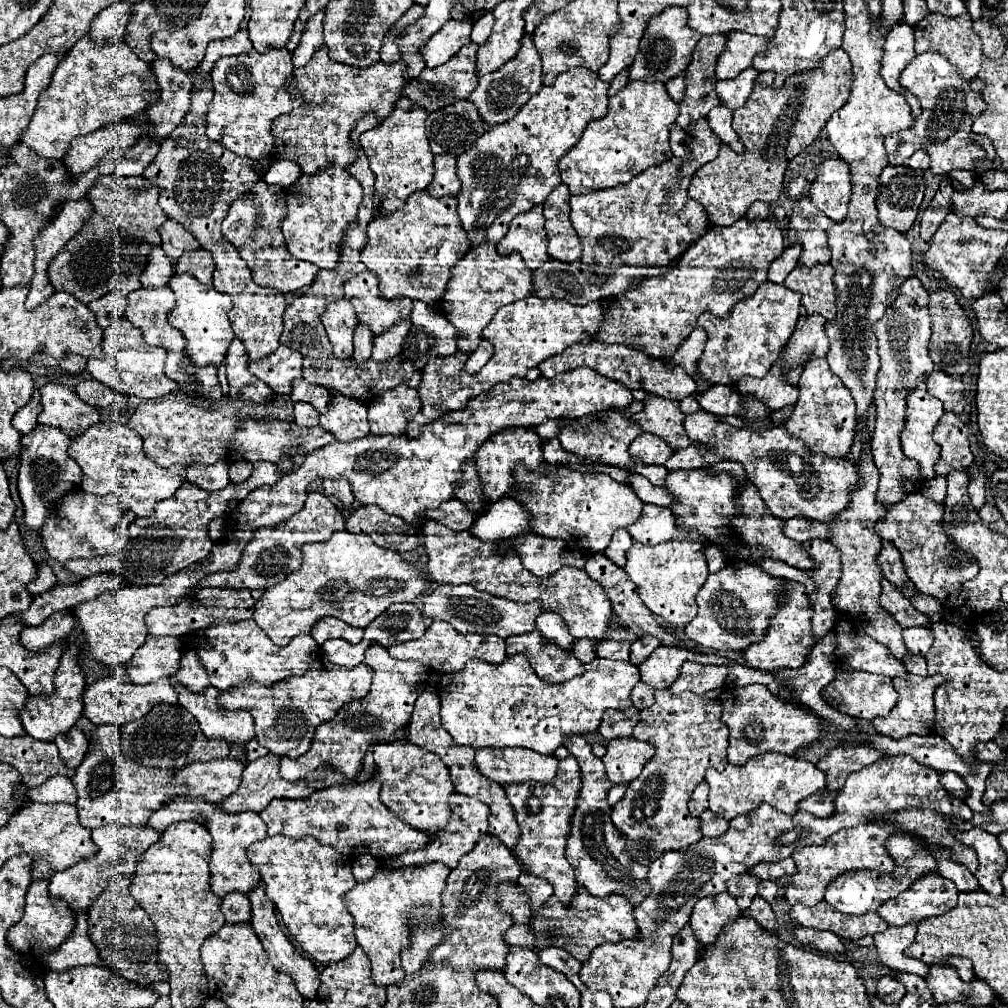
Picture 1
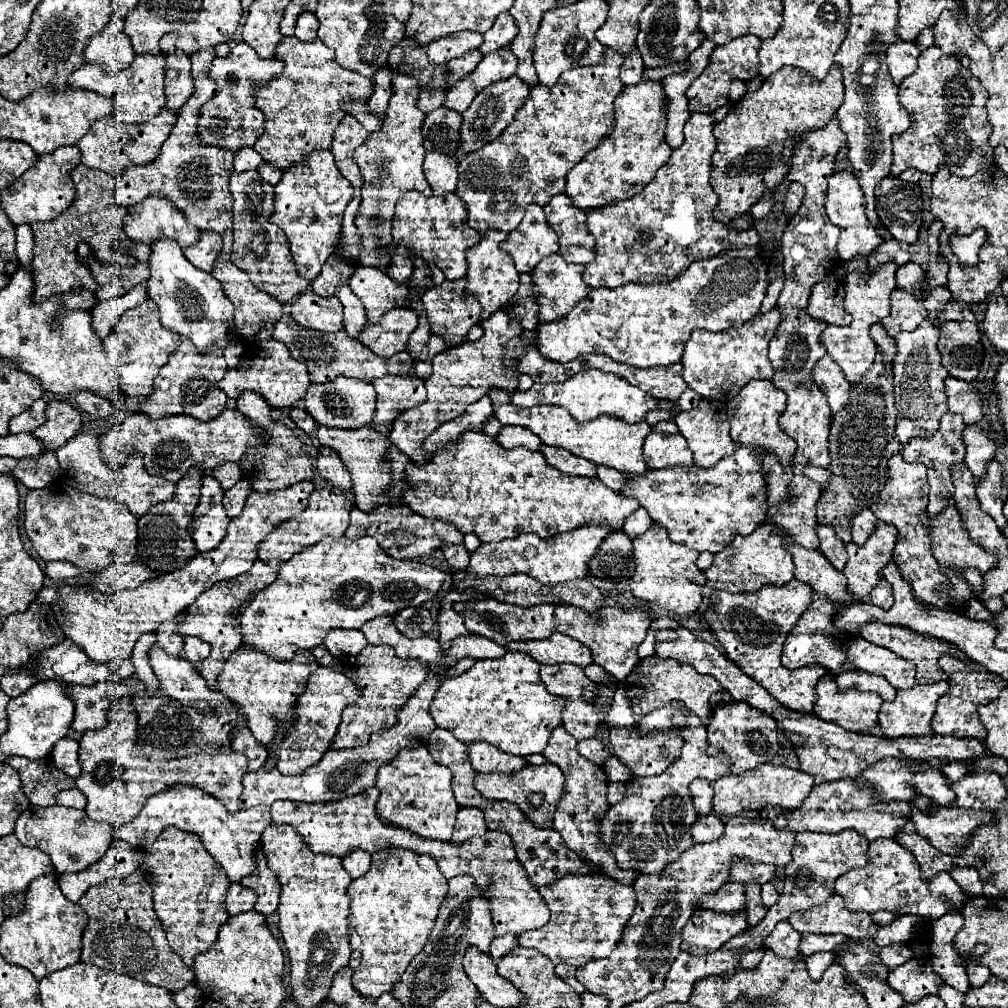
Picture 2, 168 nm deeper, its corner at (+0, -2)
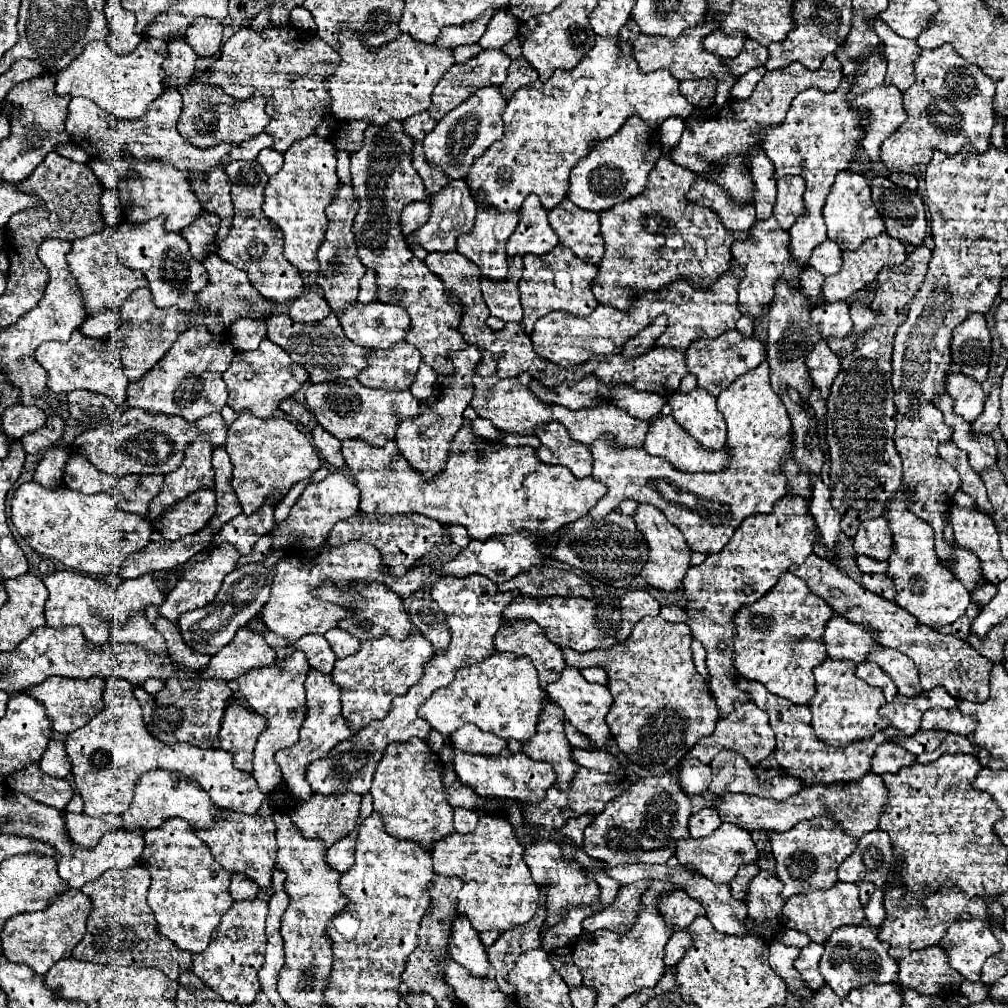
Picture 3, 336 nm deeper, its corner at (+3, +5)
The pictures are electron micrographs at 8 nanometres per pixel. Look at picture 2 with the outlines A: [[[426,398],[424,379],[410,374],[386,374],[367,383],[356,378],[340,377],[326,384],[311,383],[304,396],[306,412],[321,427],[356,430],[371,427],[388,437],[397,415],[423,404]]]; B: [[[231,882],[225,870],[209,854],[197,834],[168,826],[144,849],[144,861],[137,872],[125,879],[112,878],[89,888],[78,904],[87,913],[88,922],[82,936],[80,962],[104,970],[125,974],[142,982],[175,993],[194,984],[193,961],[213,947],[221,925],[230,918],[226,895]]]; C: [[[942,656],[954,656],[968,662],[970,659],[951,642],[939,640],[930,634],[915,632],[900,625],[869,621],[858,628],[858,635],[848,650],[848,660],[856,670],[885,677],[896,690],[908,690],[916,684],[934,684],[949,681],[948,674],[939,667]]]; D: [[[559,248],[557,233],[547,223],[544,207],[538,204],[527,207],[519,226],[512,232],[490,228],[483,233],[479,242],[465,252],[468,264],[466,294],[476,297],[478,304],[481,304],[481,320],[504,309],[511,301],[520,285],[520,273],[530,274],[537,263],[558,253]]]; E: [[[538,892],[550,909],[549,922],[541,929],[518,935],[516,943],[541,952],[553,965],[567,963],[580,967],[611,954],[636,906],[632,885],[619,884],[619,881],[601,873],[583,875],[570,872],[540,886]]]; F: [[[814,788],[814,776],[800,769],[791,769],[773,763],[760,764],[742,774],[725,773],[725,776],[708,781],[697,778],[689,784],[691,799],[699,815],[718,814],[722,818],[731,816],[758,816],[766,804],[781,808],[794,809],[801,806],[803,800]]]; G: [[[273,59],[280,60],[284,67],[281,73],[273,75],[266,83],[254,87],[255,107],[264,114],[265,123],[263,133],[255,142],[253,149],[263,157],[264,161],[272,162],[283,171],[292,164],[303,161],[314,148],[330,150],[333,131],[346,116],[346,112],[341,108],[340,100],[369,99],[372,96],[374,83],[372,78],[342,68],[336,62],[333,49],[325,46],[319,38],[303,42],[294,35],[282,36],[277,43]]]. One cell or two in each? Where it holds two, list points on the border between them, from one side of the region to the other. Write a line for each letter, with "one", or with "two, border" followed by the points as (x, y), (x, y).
A: two, border (370, 383), (375, 390), (375, 410), (372, 419), (377, 424), (391, 425)
B: two, border (138, 870), (151, 888), (154, 913), (162, 925), (169, 947), (191, 968)
C: two, border (857, 636), (911, 660), (915, 666), (916, 683)
D: two, border (508, 233), (500, 247), (510, 255), (514, 267), (520, 272)
E: one
F: two, border (710, 781), (709, 784), (713, 791), (711, 799), (711, 809), (713, 812)
G: one

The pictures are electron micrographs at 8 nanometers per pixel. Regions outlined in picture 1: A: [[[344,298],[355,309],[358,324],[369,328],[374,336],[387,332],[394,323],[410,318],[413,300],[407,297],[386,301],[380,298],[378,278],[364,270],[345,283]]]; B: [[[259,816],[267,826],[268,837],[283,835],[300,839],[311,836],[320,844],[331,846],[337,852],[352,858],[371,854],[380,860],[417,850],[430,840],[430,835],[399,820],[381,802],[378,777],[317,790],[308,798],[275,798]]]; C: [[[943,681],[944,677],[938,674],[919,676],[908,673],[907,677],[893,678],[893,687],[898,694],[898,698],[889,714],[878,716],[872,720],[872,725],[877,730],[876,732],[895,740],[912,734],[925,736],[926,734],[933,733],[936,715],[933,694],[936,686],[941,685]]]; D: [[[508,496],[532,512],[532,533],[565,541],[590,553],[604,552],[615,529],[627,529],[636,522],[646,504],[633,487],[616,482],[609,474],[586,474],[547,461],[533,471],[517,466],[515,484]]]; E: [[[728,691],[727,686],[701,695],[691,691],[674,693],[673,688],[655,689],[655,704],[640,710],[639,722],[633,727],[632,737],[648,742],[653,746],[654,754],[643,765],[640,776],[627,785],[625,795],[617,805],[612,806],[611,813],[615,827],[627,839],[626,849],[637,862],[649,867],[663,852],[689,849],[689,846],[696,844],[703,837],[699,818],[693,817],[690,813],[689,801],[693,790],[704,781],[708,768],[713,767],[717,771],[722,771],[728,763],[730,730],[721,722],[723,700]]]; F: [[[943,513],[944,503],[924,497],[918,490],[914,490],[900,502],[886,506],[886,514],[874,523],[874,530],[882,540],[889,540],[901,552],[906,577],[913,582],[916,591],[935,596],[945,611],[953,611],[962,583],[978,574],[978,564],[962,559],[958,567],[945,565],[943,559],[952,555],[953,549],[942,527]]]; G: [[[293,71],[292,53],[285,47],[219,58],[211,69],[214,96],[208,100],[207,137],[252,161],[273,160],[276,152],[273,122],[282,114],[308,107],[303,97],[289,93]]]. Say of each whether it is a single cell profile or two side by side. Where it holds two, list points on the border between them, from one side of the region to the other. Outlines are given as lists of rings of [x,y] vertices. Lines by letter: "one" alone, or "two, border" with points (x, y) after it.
A: one
B: one
C: one
D: one
E: one
F: one
G: one

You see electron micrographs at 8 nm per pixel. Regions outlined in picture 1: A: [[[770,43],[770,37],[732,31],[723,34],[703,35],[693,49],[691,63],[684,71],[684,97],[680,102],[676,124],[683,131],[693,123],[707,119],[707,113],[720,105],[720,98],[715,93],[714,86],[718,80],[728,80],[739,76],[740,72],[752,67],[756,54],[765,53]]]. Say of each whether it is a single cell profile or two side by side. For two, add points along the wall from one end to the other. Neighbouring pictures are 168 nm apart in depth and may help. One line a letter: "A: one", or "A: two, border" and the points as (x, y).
A: two, border (726, 35), (723, 49), (715, 62), (714, 76), (717, 80)

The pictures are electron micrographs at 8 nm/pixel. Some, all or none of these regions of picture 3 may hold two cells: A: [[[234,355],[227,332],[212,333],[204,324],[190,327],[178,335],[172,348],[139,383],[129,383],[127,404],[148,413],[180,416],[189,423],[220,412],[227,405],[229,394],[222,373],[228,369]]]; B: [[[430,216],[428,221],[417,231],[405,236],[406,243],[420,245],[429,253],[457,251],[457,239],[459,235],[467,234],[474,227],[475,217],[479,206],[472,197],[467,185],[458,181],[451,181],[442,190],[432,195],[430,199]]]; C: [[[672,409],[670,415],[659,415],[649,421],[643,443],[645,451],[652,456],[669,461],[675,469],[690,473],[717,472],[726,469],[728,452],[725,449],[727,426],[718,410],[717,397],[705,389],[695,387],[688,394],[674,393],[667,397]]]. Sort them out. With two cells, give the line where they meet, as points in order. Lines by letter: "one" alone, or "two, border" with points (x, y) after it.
A: one
B: one
C: two, border (670, 414), (698, 443), (708, 450), (724, 448)

